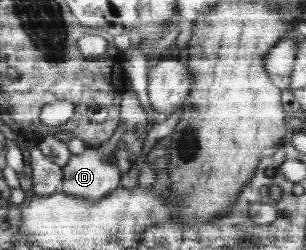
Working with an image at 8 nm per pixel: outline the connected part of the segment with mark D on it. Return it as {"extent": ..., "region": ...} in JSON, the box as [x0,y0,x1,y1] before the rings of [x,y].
{"extent":[58,148,122,206],"region":[[[95,148],[72,155],[63,167],[63,183],[58,193],[93,206],[120,188],[122,177],[115,165],[103,161],[104,155]]]}

